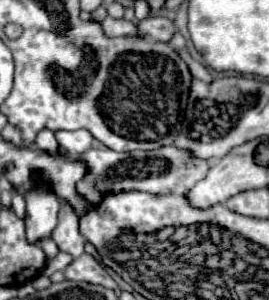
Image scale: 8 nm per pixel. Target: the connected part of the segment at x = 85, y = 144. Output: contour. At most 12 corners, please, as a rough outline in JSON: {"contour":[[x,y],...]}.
{"contour":[[86,129],[54,131],[56,141],[70,155],[90,149],[92,135]]}

